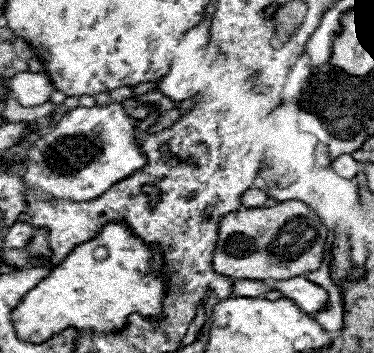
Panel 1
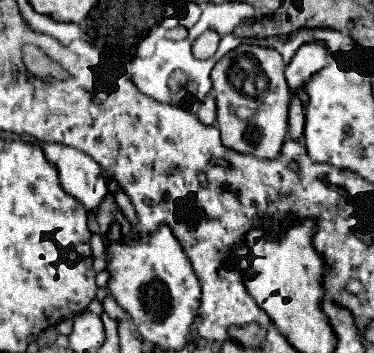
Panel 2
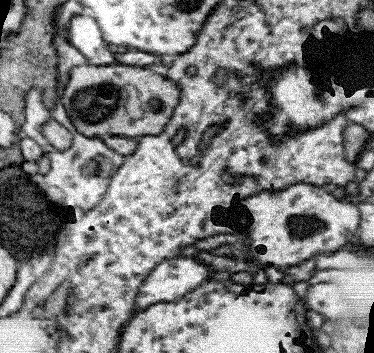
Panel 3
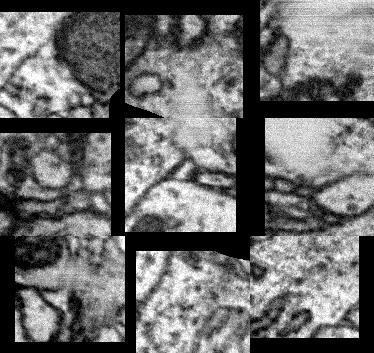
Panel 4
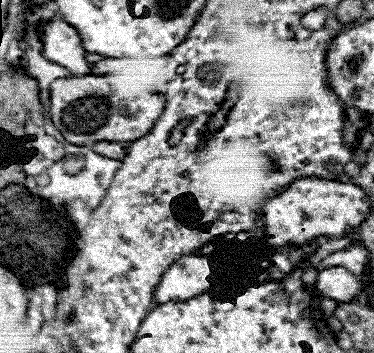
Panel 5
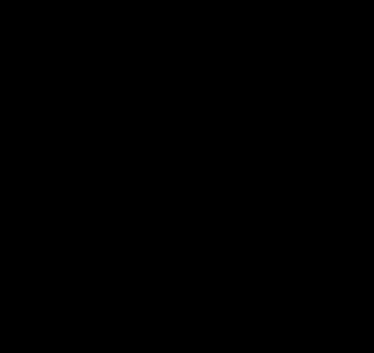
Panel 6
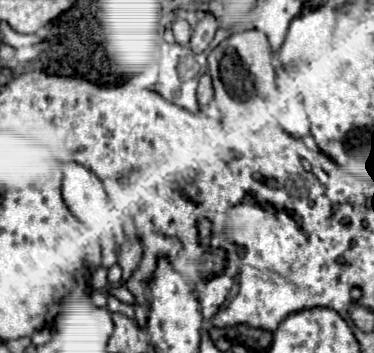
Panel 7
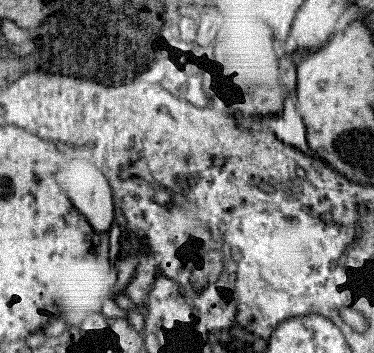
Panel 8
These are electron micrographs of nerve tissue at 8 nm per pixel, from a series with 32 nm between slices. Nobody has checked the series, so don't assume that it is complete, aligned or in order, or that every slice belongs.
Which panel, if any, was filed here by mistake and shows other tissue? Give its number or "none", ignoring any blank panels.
none

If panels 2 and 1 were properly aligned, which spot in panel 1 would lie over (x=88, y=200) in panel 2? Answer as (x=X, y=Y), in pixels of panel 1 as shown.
(x=165, y=83)

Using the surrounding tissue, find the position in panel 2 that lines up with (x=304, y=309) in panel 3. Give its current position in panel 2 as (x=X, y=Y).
(x=75, y=314)

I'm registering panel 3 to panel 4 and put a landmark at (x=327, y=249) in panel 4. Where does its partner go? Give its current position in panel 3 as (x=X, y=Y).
(x=161, y=210)

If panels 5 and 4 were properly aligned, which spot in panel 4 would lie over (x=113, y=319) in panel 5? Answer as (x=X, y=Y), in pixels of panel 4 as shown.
(x=177, y=305)

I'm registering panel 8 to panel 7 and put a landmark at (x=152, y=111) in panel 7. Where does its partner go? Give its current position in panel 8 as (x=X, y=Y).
(x=157, y=106)

